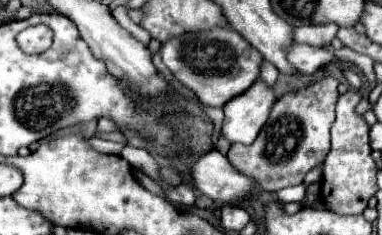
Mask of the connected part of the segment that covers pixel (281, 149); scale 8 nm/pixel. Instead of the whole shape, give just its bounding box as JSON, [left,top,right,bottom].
[230,75,338,191]

